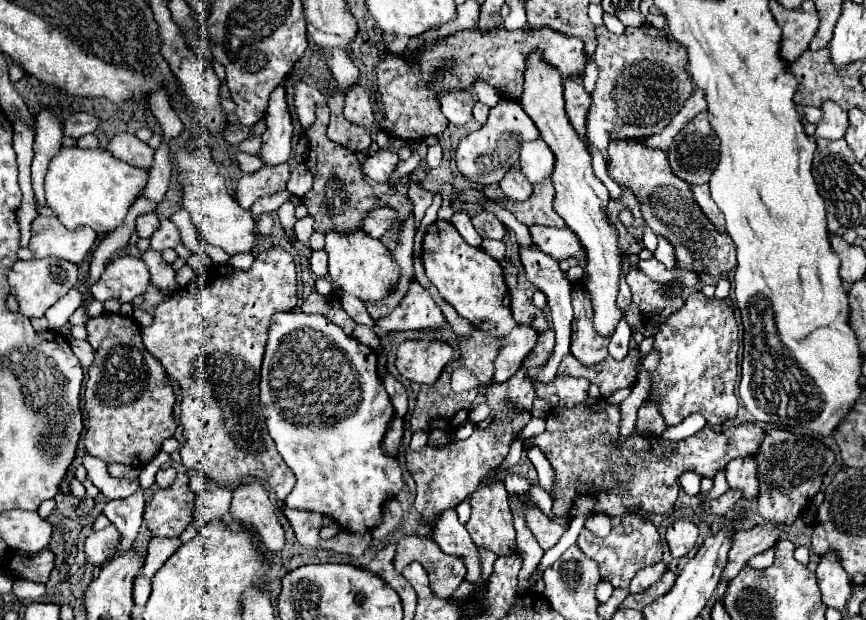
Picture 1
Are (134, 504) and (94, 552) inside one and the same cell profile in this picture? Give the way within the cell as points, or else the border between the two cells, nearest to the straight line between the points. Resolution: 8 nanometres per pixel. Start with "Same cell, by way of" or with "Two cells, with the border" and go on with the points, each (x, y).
Two cells, with the border (109, 522), (113, 523), (119, 534), (121, 534), (121, 541), (112, 559)

